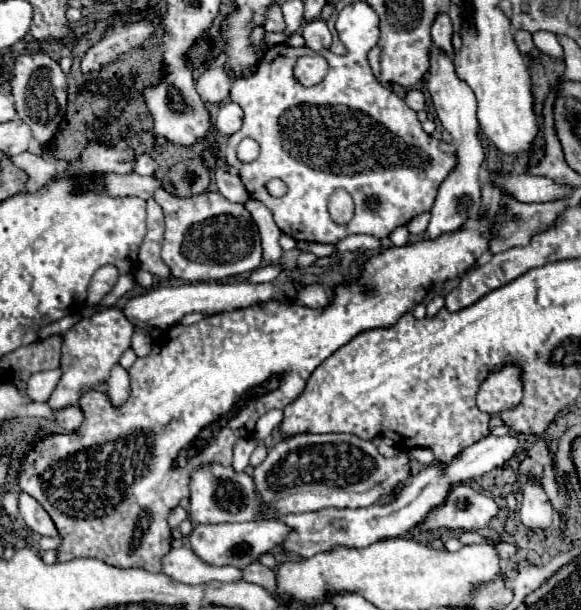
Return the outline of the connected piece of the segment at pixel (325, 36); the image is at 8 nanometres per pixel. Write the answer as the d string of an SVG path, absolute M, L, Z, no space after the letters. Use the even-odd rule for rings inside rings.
M322 18L306 22L304 28L302 28L302 36L306 40L306 46L316 50L316 52L322 50L322 48L330 48L330 42L332 42L330 30L328 30L328 26Z

